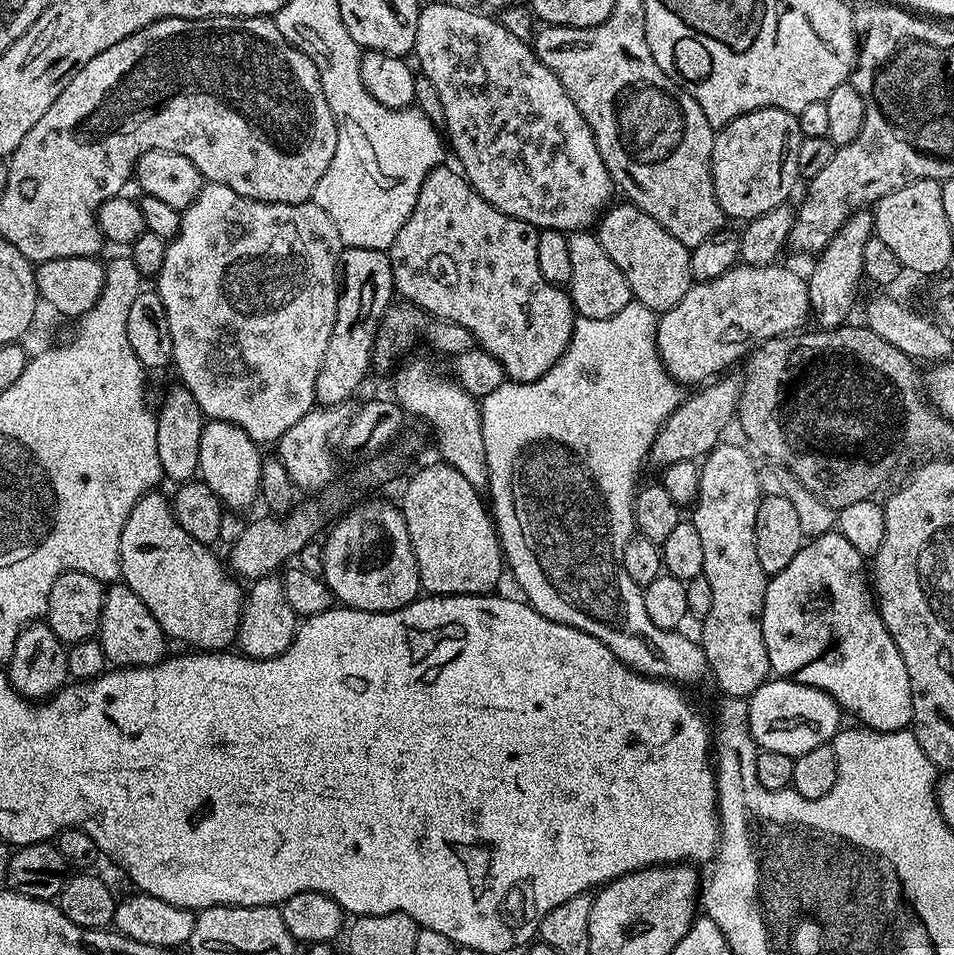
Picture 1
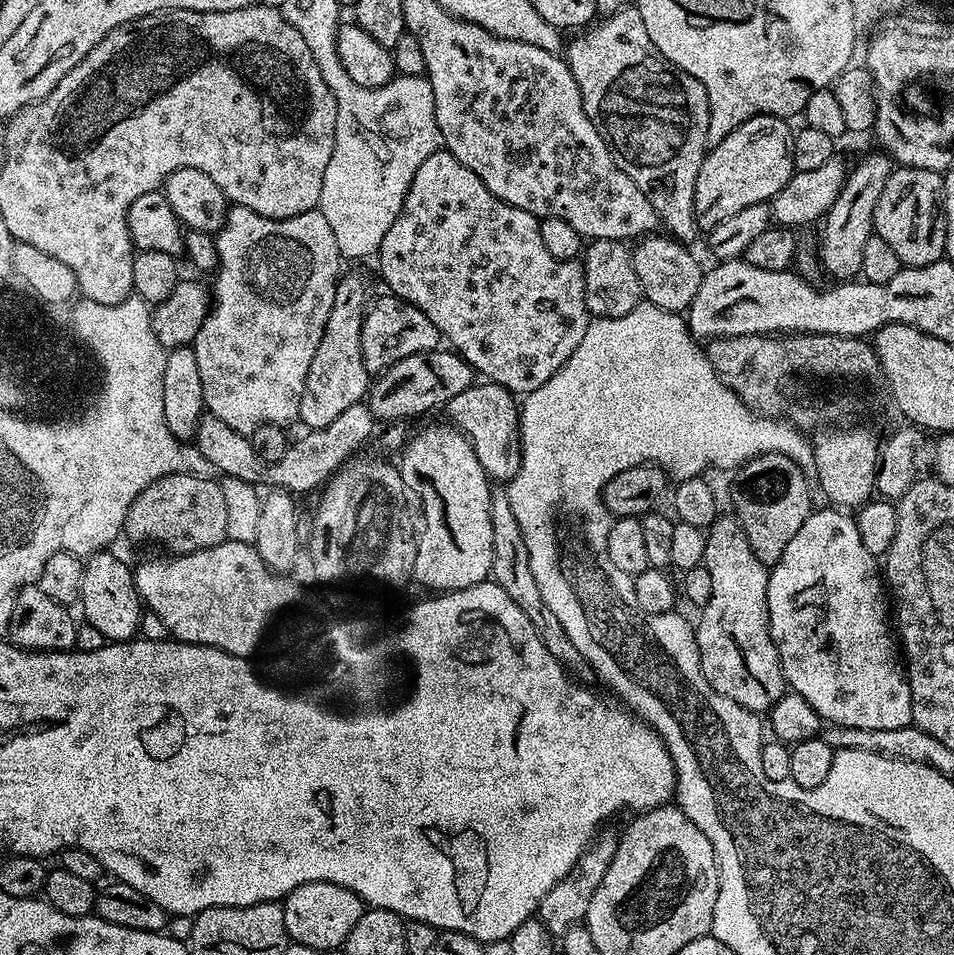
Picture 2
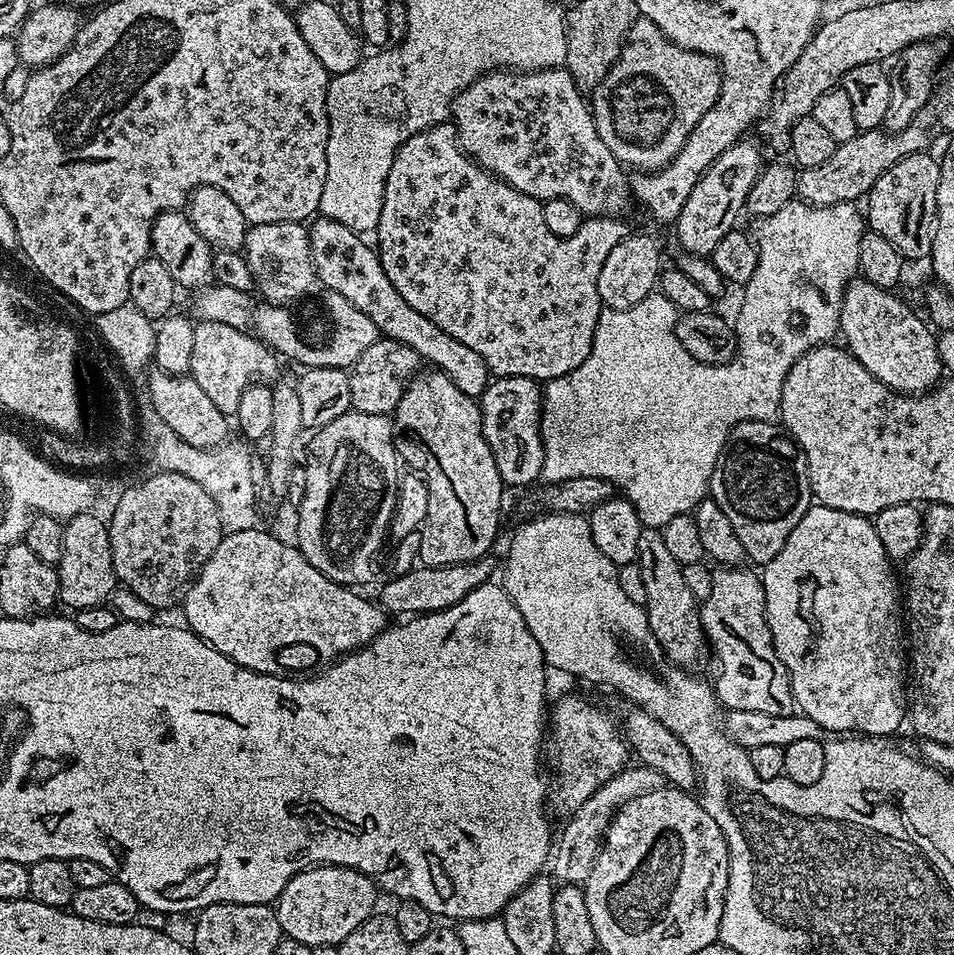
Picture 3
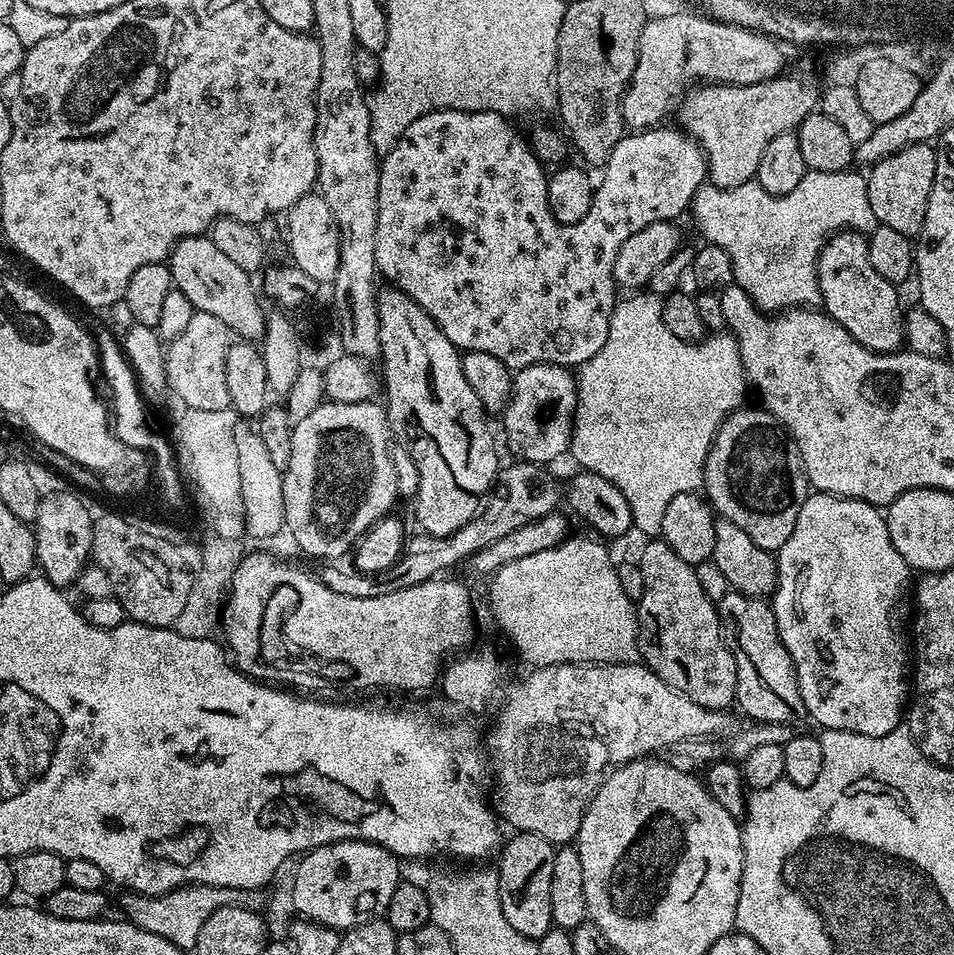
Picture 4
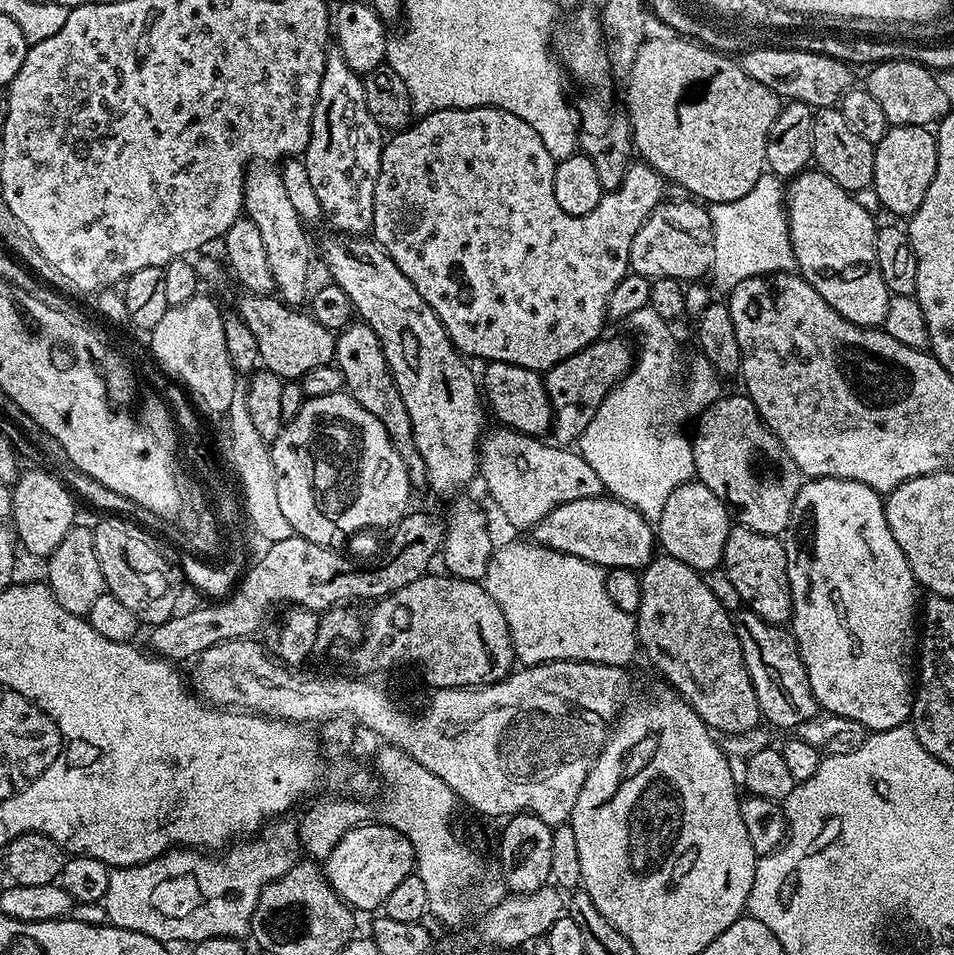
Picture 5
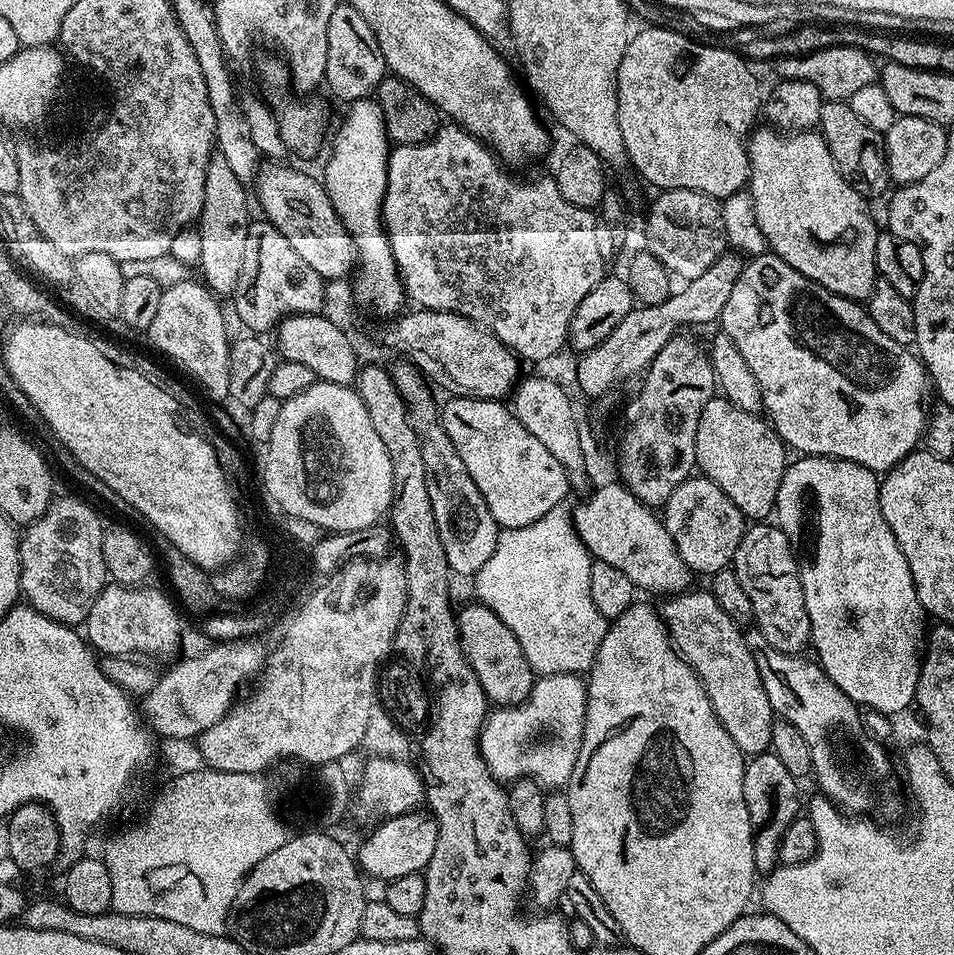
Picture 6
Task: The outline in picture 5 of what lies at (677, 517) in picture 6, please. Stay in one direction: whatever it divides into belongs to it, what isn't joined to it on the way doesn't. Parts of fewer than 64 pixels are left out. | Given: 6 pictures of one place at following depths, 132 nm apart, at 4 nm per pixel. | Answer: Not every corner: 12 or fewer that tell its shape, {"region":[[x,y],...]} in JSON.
{"region":[[695,478],[662,506],[663,555],[707,574],[724,562],[728,507]]}

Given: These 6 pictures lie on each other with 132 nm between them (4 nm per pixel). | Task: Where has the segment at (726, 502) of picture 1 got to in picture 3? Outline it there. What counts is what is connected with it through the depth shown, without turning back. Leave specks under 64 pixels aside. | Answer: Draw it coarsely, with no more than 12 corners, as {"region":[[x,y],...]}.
{"region":[[720,566],[699,605],[725,709],[793,715],[764,581]]}

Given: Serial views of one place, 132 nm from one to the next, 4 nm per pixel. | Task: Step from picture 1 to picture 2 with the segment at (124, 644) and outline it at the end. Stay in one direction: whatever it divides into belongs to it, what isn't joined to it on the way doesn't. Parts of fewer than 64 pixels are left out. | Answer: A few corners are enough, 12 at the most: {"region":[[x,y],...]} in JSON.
{"region":[[112,550],[87,557],[79,607],[108,642],[139,633],[133,569]]}

